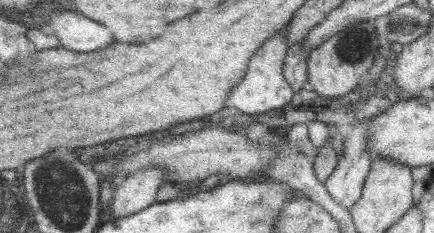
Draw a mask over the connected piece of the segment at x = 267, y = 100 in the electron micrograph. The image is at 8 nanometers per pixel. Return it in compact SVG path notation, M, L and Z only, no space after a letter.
M290 24L281 28L277 35L265 40L265 43L256 51L249 64L245 80L242 80L231 94L231 106L246 114L264 114L264 112L293 105L296 92L285 76L285 60L290 47L289 27Z

